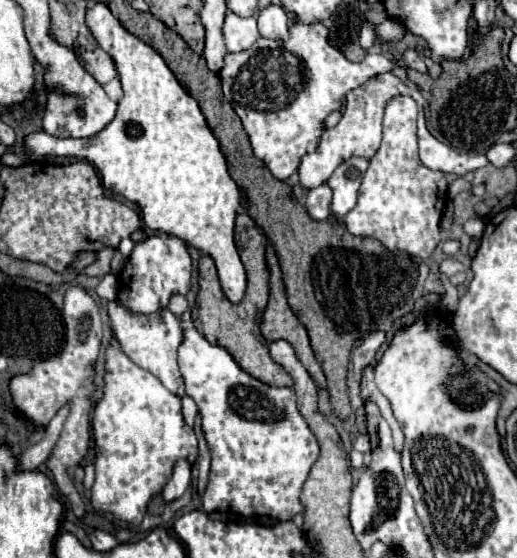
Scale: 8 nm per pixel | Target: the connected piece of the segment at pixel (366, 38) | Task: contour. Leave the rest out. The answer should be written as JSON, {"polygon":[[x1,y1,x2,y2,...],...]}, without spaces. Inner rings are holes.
{"polygon":[[364,22,359,31,359,42,364,50,368,50,368,48,372,48,374,46,374,42,378,40,378,32,376,32,376,26,372,24,372,22]]}

